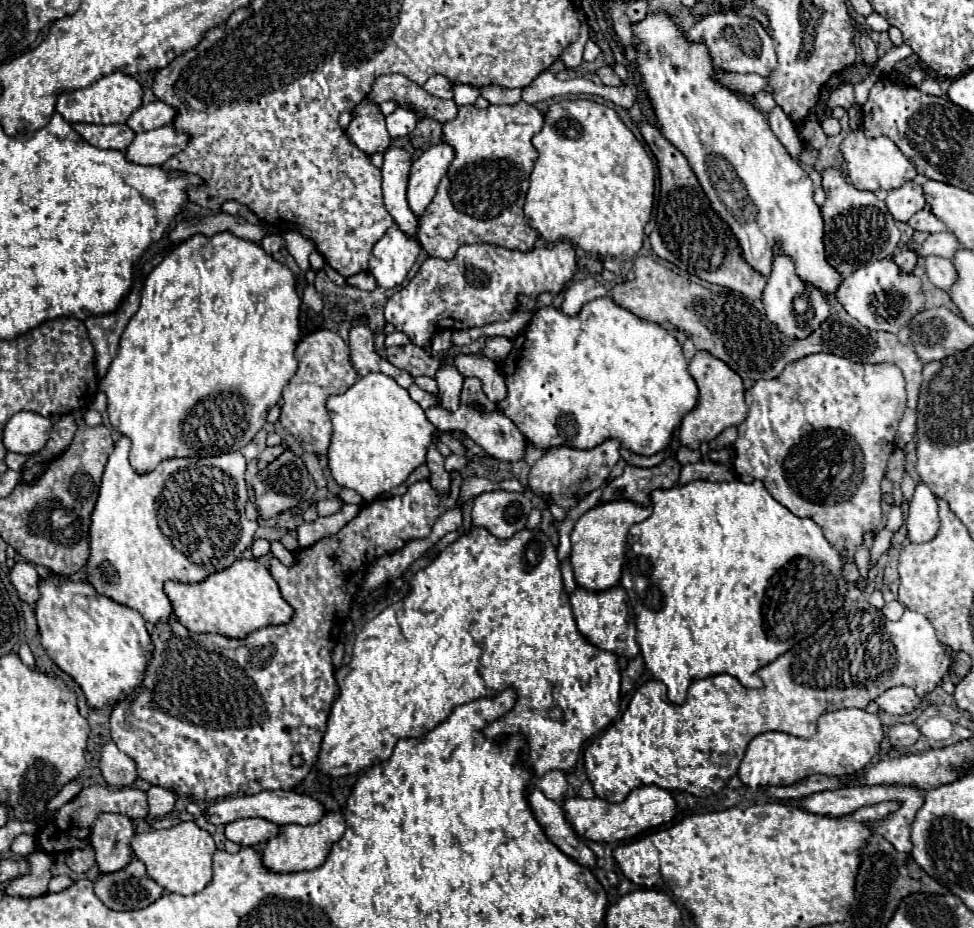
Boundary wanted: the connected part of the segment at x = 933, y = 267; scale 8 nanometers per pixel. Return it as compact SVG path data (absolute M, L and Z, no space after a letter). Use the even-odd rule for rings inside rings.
M938 256L926 258L926 272L930 282L942 290L950 290L952 284L958 280L956 268L948 258L938 258Z

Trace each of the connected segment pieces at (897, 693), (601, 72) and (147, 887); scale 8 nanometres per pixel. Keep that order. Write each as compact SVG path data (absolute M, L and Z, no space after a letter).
M898 686L898 688L890 688L882 696L878 696L876 704L880 706L880 710L884 710L888 714L910 714L922 706L922 698L916 696L916 692L912 688Z
M602 66L602 68L598 68L596 74L600 76L602 84L606 84L606 86L620 86L620 84L622 84L622 80L614 74L614 70L612 70L610 66Z
M136 856L122 870L100 872L92 884L96 896L110 910L140 910L164 894L164 888L146 874L144 862Z

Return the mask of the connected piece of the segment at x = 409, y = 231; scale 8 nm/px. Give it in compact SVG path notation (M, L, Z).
M388 148L384 152L382 166L382 192L384 206L394 218L396 226L410 238L416 238L418 232L418 216L412 212L406 200L408 174L412 166L412 156L404 148Z

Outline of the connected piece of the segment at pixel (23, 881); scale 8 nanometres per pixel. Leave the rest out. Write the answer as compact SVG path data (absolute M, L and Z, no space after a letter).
M36 850L28 858L28 862L30 862L30 872L8 884L6 888L8 896L26 896L28 898L28 896L40 896L48 892L48 883L52 878L50 874L52 858L46 852Z

